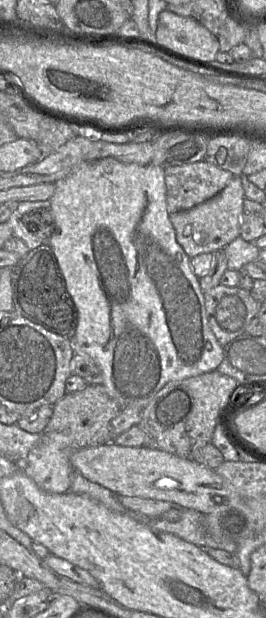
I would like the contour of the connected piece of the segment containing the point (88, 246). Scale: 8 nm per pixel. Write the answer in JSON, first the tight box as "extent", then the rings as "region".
{"extent":[47,157,224,410],"region":[[[111,157],[83,162],[68,176],[54,183],[55,191],[50,199],[49,209],[55,228],[47,243],[60,266],[64,295],[69,297],[69,303],[76,312],[76,331],[73,337],[74,354],[86,354],[99,365],[103,374],[103,386],[116,401],[120,410],[131,407],[144,409],[168,382],[215,371],[224,358],[224,347],[217,341],[208,323],[204,292],[200,287],[199,278],[193,273],[190,257],[176,240],[175,229],[167,211],[164,169],[152,164],[123,163]]]}

